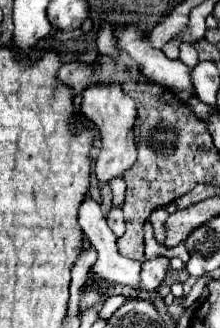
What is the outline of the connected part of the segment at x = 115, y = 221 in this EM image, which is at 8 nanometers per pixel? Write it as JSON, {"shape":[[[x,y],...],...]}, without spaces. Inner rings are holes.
{"shape":[[[112,208],[112,210],[110,210],[110,214],[108,214],[106,218],[106,221],[118,239],[123,236],[126,227],[123,212],[120,208]]]}

